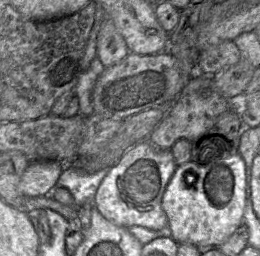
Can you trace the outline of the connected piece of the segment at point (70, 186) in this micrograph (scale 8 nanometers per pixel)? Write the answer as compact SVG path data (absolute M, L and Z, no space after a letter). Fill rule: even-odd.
M64 166L57 186L70 191L74 206L80 208L93 204L95 194L108 172L109 169L102 169L95 173L86 173L71 166Z

